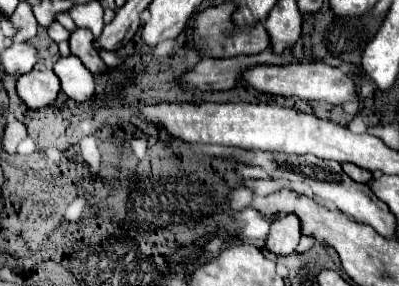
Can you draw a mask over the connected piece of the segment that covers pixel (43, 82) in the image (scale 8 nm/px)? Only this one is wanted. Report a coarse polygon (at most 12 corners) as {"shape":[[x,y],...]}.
{"shape":[[43,61],[17,79],[31,109],[51,105],[59,79]]}

